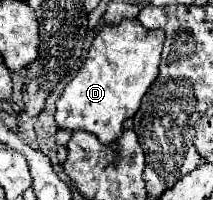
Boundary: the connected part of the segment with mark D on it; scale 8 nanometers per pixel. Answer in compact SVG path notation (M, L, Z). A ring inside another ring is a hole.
M124 20L118 26L104 24L90 46L86 62L56 100L58 126L92 132L104 144L118 140L124 120L136 114L142 96L158 76L164 38L162 30L148 30L140 20Z

